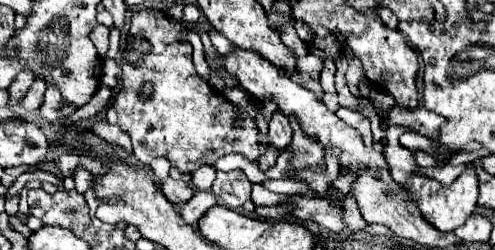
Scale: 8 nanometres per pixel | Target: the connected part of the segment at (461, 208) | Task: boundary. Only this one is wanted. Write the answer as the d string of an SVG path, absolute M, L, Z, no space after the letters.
M390 141L388 147L382 151L392 177L398 181L398 185L402 185L408 195L418 203L424 219L428 223L432 223L434 227L438 227L440 231L454 231L456 227L460 227L460 223L464 223L464 219L468 217L468 213L472 213L476 209L476 199L478 199L478 175L476 169L472 167L472 163L466 165L466 171L462 171L462 175L458 179L452 181L452 185L442 185L432 177L420 175L418 163L414 159L414 151L402 147L398 141Z

